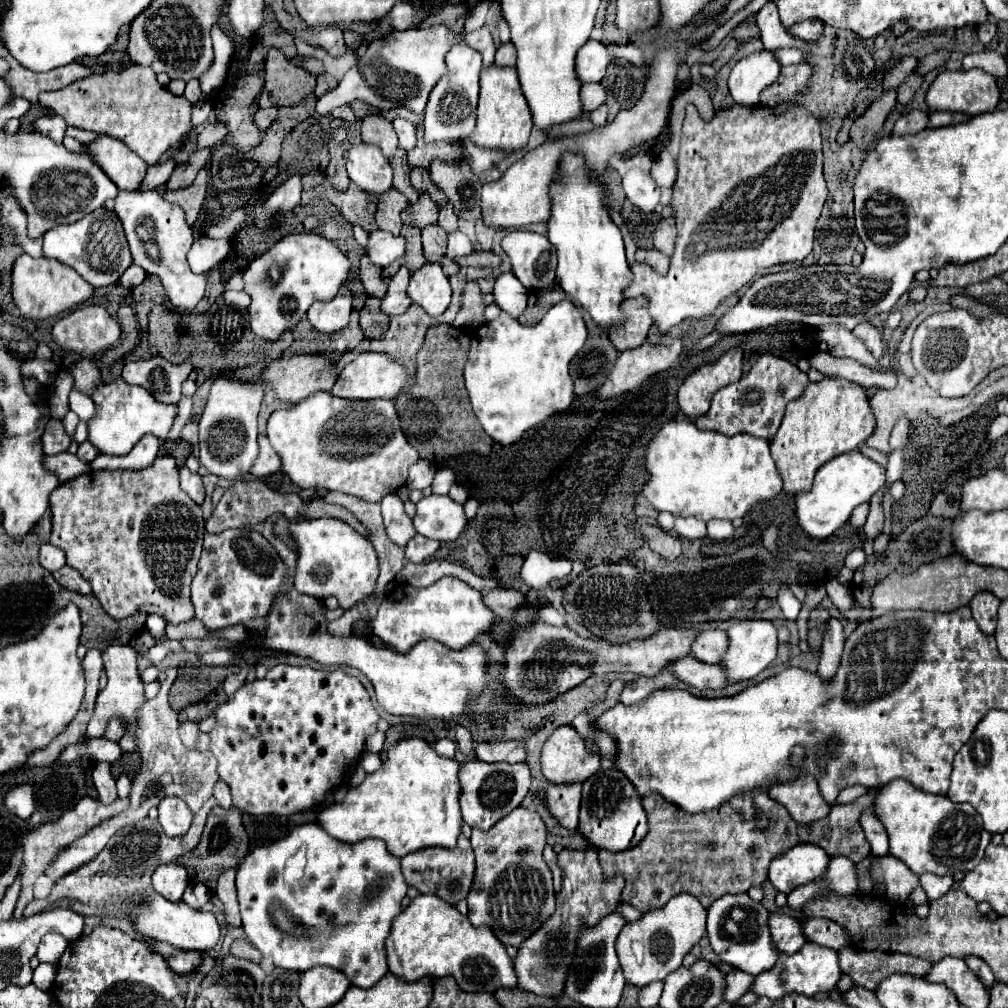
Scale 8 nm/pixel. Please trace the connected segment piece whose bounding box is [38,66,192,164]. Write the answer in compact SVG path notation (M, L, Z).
M148 66L92 74L62 90L40 92L38 102L44 108L54 110L58 116L64 116L68 126L116 136L148 164L158 162L170 146L180 146L182 138L192 130L192 104L184 96L174 96L168 88L158 86L154 70Z

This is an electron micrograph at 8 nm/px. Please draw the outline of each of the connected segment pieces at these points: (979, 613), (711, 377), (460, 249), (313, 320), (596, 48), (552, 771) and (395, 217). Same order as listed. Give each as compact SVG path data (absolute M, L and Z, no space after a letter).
M980 592L972 598L970 610L972 610L974 620L978 622L978 628L984 634L994 634L998 606L1000 606L1000 600L996 596L992 596L990 592Z
M734 348L734 350L728 350L714 364L700 366L694 374L690 374L684 380L684 384L678 390L680 410L690 420L704 416L704 412L708 412L710 408L712 396L720 388L740 380L740 376L742 376L742 352Z
M456 230L456 232L448 234L448 256L450 258L468 256L468 254L472 254L472 250L474 250L472 242L470 242L470 238L464 232Z
M344 286L340 290L340 296L336 296L330 302L314 302L308 310L308 320L318 332L340 332L348 326L352 312L352 292Z
M589 40L577 53L576 72L584 84L600 82L606 76L606 68L616 60L618 58L612 56L604 44L596 40Z
M572 726L556 728L542 748L540 762L544 778L552 784L584 782L600 768L600 760L584 752L584 740Z
M390 188L382 196L378 196L378 210L376 210L378 228L386 230L386 232L392 232L394 236L398 236L400 228L402 228L400 212L406 206L408 206L408 200L396 188Z

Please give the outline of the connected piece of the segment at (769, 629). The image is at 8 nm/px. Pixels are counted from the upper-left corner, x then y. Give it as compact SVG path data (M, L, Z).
M768 620L734 622L726 630L726 636L728 636L728 648L726 648L726 652L718 664L724 668L728 684L752 680L776 658L776 652L778 652L778 648L776 648L776 626Z

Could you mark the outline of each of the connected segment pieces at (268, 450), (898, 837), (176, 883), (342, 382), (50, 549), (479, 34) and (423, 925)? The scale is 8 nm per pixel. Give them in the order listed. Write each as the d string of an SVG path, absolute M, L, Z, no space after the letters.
M258 436L258 446L260 446L260 454L250 468L250 474L256 478L264 478L264 476L278 472L280 470L280 456L276 456L274 448L268 444L268 438Z
M892 780L878 790L874 814L888 832L890 856L902 860L914 874L970 872L980 864L990 844L990 834L984 832L980 814L970 804L956 804L940 794L924 794L906 780Z
M160 864L152 872L152 886L170 902L178 902L188 886L186 868L180 864Z
M360 354L354 362L346 364L340 372L334 388L330 390L338 398L348 400L372 400L372 398L396 398L400 390L408 390L408 374L386 354Z
M42 544L42 546L40 546L38 560L40 560L40 564L42 564L46 570L50 570L50 572L60 570L60 568L66 564L64 552L62 552L60 548L52 546L52 544Z
M484 26L476 32L470 32L466 36L466 42L472 46L472 48L482 55L484 60L484 68L492 66L494 64L494 52L496 52L496 44L494 44L494 38L490 34L490 30Z
M434 894L416 896L396 918L392 936L388 936L388 966L392 974L408 982L454 976L464 992L492 990L498 986L512 990L518 982L514 962L492 930L488 926L474 928L452 904Z

